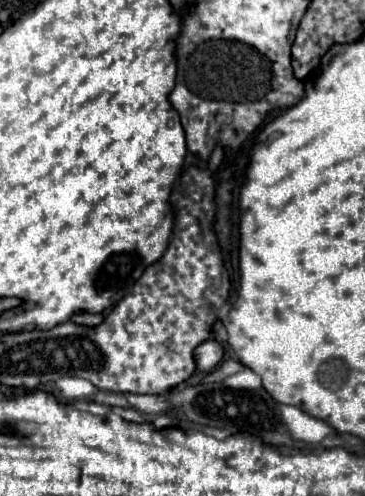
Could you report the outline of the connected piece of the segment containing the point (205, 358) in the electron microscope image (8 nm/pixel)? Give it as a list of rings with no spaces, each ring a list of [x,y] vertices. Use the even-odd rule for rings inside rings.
[[[213,337],[203,341],[203,345],[195,349],[195,361],[197,361],[199,371],[211,371],[213,367],[219,365],[221,359],[223,359],[223,347]]]

